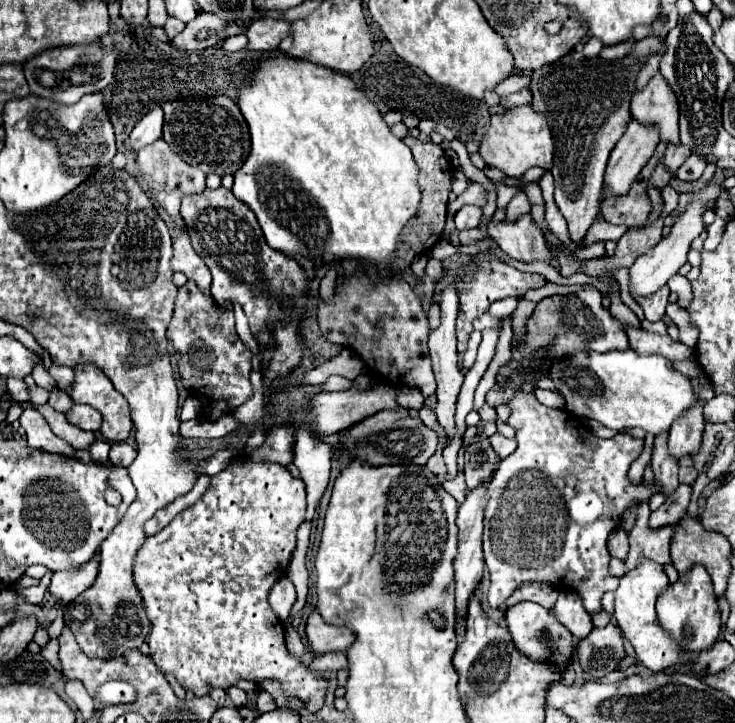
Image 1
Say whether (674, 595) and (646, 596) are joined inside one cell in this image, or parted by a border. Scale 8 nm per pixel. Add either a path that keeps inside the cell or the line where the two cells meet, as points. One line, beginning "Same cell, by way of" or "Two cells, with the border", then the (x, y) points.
Two cells, with the border (671, 585), (658, 597), (655, 606), (657, 611), (657, 622), (660, 624), (661, 630), (664, 630), (665, 634), (669, 635)

